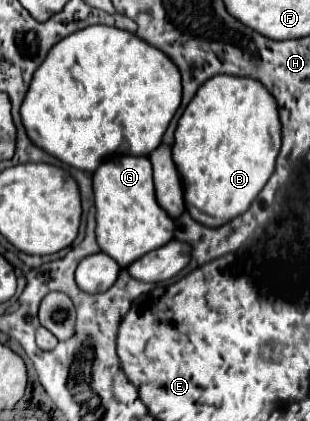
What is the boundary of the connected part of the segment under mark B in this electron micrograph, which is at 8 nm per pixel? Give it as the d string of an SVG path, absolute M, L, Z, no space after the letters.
M217 75L205 81L183 111L173 143L187 213L205 227L221 227L243 215L275 169L281 125L275 101L259 81Z

